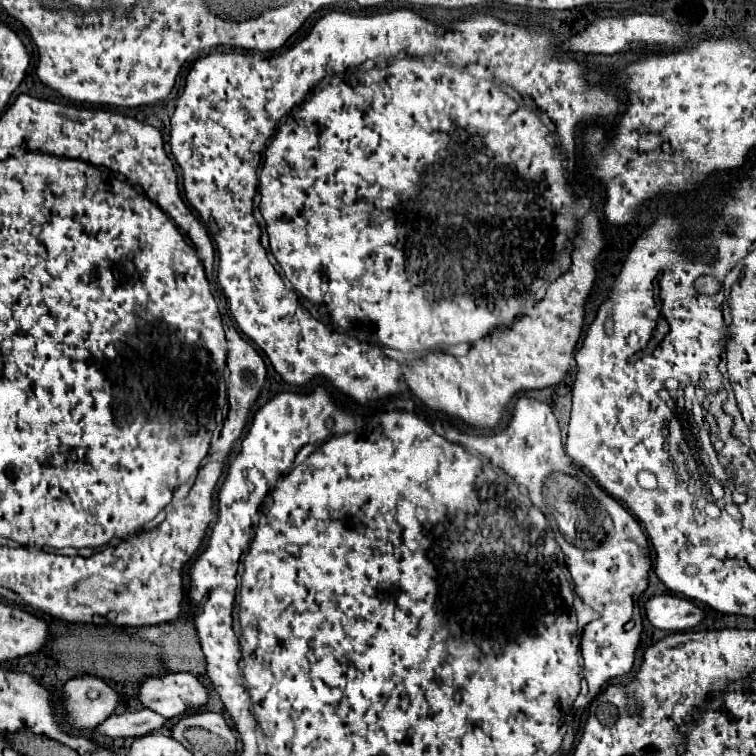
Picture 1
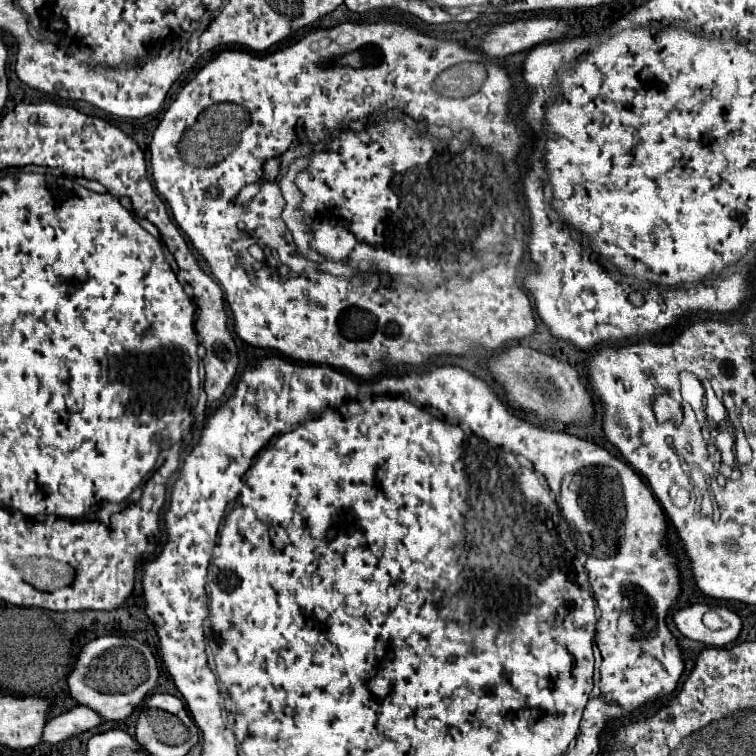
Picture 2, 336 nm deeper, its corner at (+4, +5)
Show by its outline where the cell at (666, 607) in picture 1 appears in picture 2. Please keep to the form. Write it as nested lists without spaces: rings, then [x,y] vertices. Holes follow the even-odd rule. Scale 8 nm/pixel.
[[[692,604],[674,612],[676,628],[690,640],[706,646],[728,646],[740,634],[742,620],[724,606]]]

